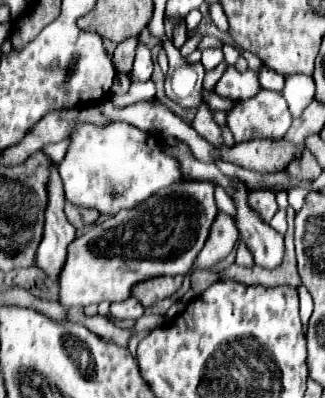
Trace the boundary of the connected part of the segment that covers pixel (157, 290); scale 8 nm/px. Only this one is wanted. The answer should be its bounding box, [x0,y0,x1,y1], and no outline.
[132,276,182,306]

